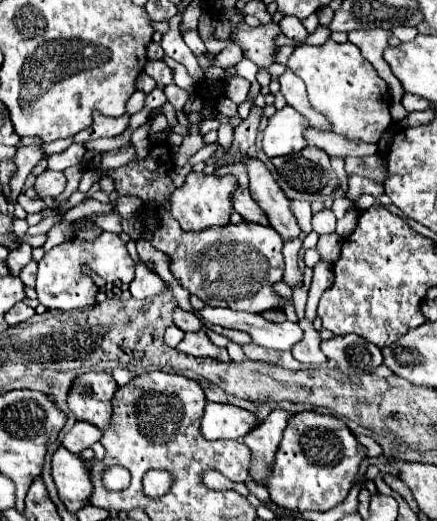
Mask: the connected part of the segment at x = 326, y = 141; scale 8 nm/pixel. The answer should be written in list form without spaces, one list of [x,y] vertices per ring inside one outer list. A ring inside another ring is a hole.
[[[307,127],[305,131],[307,145],[315,145],[329,153],[329,157],[347,157],[347,155],[373,155],[379,151],[377,145],[365,141],[347,141],[347,137],[339,137],[333,131],[319,131],[315,127]]]

